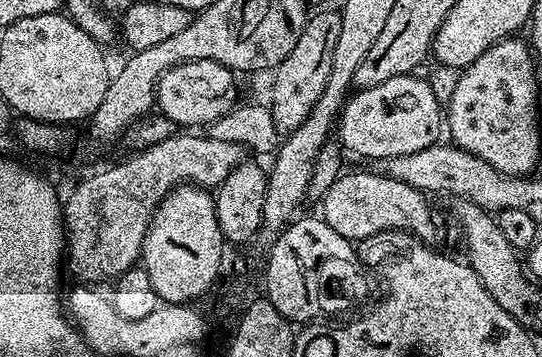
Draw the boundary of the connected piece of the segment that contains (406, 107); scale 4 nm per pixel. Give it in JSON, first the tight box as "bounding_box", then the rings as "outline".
{"bounding_box":[339,74,443,162],"outline":[[[412,74],[387,78],[387,82],[354,91],[339,115],[339,143],[346,153],[366,156],[370,162],[416,154],[438,143],[443,136],[443,104],[437,100],[428,79]]]}

